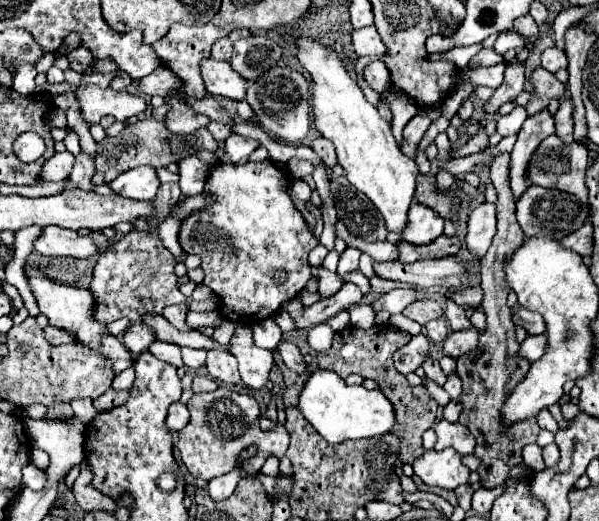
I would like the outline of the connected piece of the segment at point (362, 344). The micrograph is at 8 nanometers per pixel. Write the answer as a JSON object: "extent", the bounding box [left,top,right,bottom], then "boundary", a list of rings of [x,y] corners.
{"extent":[317,324,439,463],"boundary":[[[375,324],[371,329],[345,327],[343,331],[335,333],[331,349],[325,351],[325,353],[319,353],[317,359],[319,359],[321,369],[333,369],[343,379],[347,375],[355,373],[355,375],[361,375],[363,379],[373,379],[373,381],[379,383],[381,391],[387,395],[387,399],[391,399],[391,403],[395,407],[395,413],[397,413],[397,423],[395,423],[391,433],[401,437],[399,459],[403,463],[413,463],[415,459],[419,459],[419,455],[425,453],[425,449],[421,445],[421,435],[435,423],[435,415],[437,415],[439,405],[429,395],[427,387],[423,387],[423,385],[413,387],[413,385],[407,383],[405,375],[399,375],[399,371],[395,371],[393,353],[399,347],[403,347],[411,339],[411,335],[389,325]]]}

